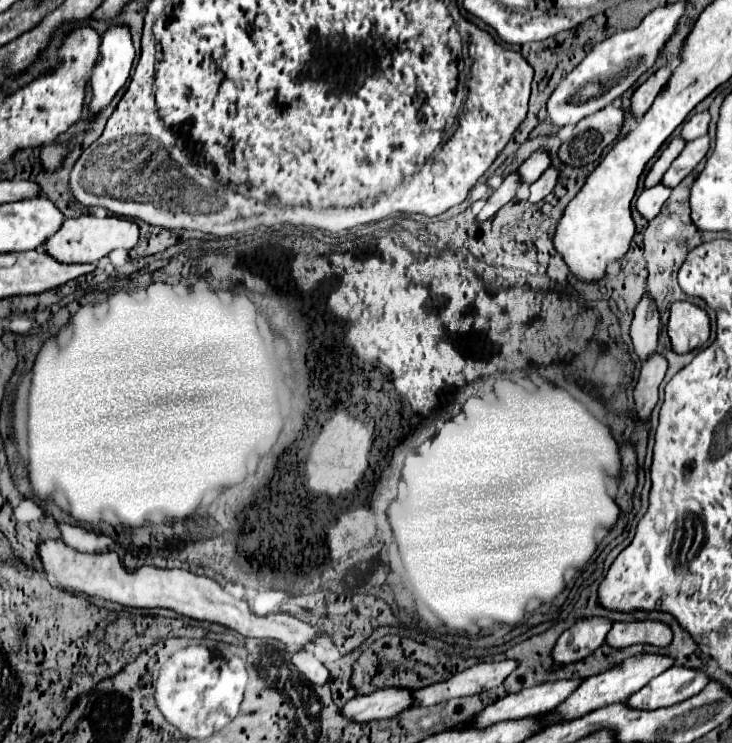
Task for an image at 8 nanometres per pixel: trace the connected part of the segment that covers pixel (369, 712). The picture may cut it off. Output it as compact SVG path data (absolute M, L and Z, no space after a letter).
M387 688L387 690L375 690L367 696L355 696L347 702L347 706L341 706L339 712L357 722L373 722L383 718L393 718L399 712L407 710L411 706L411 690L407 688Z

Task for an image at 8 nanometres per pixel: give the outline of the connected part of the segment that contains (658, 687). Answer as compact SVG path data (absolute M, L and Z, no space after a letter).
M673 666L671 670L665 670L663 674L647 682L643 690L635 692L627 700L627 706L635 710L657 710L673 706L699 694L699 690L703 690L703 686L707 684L707 674L703 674L701 670Z

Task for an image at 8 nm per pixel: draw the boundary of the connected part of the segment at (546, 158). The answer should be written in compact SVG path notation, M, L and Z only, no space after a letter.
M539 148L535 150L521 166L519 166L519 174L523 174L523 184L533 184L547 168L551 166L551 156L547 150Z

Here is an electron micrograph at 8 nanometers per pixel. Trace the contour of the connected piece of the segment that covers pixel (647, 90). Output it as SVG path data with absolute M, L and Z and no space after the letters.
M659 68L645 84L641 84L635 90L631 98L631 108L635 116L643 116L651 108L653 100L657 98L657 94L661 92L661 88L667 84L669 78L671 78L671 68Z

